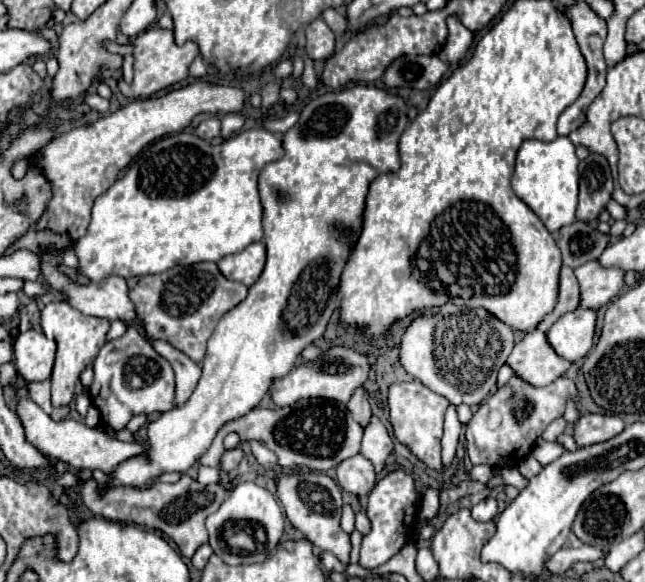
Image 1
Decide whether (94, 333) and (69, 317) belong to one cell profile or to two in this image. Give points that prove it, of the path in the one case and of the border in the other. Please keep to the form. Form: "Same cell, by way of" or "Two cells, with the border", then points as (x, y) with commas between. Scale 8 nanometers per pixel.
Same cell, by way of (69, 329)

